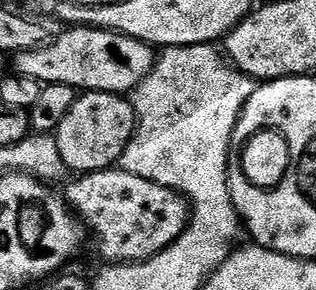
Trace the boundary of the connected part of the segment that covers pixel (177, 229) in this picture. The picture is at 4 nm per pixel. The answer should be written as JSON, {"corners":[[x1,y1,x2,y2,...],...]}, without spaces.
{"corners":[[119,168,81,173,73,177,67,186,66,201,86,223,91,241,92,238,96,241,96,254,104,264,131,264,153,258,171,242,178,240,178,236,182,236,182,232,188,226,190,207,186,198,170,188,162,188,162,184,142,180,142,176,134,176]]}

